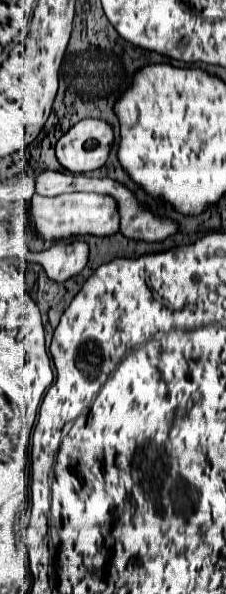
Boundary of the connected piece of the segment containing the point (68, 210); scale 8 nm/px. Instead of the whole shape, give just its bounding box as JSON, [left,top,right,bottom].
[29,192,119,242]

